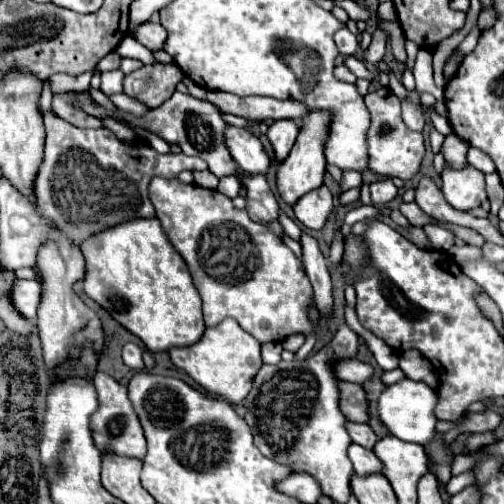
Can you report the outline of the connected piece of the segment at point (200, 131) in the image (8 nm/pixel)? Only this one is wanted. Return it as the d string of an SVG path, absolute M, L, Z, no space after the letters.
M176 91L158 109L152 109L152 111L140 115L140 117L132 115L132 113L126 113L126 111L118 111L118 115L132 129L152 131L158 137L162 137L166 143L178 145L182 149L182 153L186 153L186 155L198 155L198 157L206 159L206 163L210 165L210 171L218 179L222 179L226 175L232 175L234 169L236 169L236 163L234 163L234 159L230 159L230 153L226 151L226 145L224 145L224 139L222 139L222 131L226 129L226 123L222 121L218 107L212 105L210 101L199 100L189 94Z

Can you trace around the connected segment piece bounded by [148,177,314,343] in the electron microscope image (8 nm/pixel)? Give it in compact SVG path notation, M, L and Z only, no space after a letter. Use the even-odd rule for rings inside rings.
M154 177L148 191L150 201L156 209L156 217L160 219L168 241L190 269L194 287L204 301L204 323L208 327L218 325L226 317L232 317L260 343L282 343L288 335L308 333L314 329L306 319L306 307L314 305L310 281L300 269L296 255L284 243L278 243L278 239L274 239L270 231L266 231L266 227L258 227L258 223L254 223L244 209L236 209L226 195L198 187L196 183L186 185L176 177Z

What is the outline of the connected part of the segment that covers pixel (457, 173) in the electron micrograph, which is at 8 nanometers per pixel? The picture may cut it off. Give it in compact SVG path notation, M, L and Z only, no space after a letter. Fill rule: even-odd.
M444 165L442 173L444 199L458 211L470 211L486 201L484 173L472 165L464 169L450 169Z

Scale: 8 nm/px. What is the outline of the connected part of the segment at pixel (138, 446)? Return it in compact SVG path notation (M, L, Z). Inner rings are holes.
M96 373L94 375L94 387L98 393L98 409L90 417L90 431L94 437L94 443L100 453L116 453L124 457L136 457L144 459L146 455L146 437L142 435L142 425L138 423L138 417L132 409L132 403L128 399L128 389L114 381L106 373Z

